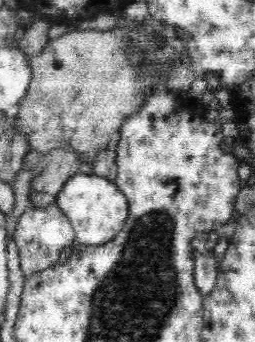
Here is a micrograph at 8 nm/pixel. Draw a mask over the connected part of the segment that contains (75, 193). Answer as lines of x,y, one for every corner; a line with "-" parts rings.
80,171
76,172
72,177
69,177
64,184
64,187
57,193
56,205
60,207
60,212
68,217
72,223
75,239
79,245
103,245
108,241
112,241
124,227
124,223
129,217
129,206
127,197
119,190
119,186
108,181
106,177
100,177
96,174
84,174

